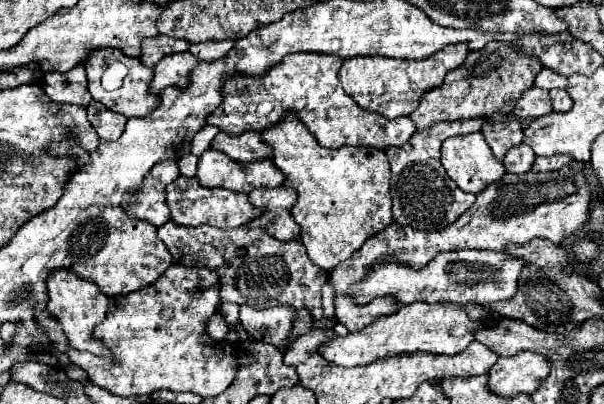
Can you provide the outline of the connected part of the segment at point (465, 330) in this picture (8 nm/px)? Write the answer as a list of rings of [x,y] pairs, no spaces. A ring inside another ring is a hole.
[[[411,303],[401,307],[397,313],[389,317],[377,317],[371,325],[357,333],[349,333],[345,337],[335,337],[327,345],[321,347],[321,355],[329,359],[331,363],[343,365],[343,367],[353,367],[361,363],[371,363],[373,359],[381,357],[391,357],[391,355],[401,355],[401,353],[437,353],[437,355],[455,355],[463,351],[473,339],[479,329],[491,327],[499,321],[499,315],[489,309],[481,307],[485,317],[475,321],[467,313],[467,305],[481,307],[479,303]]]

